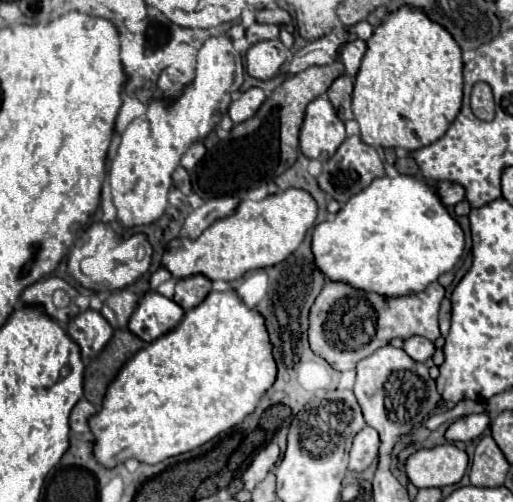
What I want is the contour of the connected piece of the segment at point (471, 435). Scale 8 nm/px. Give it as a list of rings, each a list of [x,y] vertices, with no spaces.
[[[475,413],[475,415],[465,415],[457,419],[449,429],[447,429],[447,439],[451,441],[473,441],[481,437],[487,427],[489,427],[489,415],[487,413]]]

